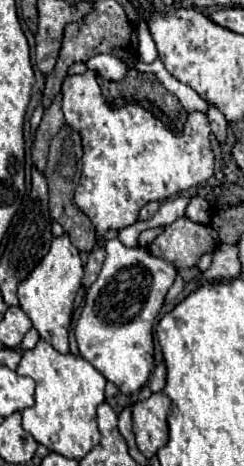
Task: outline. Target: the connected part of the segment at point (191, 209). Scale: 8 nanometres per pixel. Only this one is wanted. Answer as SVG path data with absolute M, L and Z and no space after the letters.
M191 197L191 203L185 211L185 217L189 217L195 223L209 221L209 203L203 197Z

